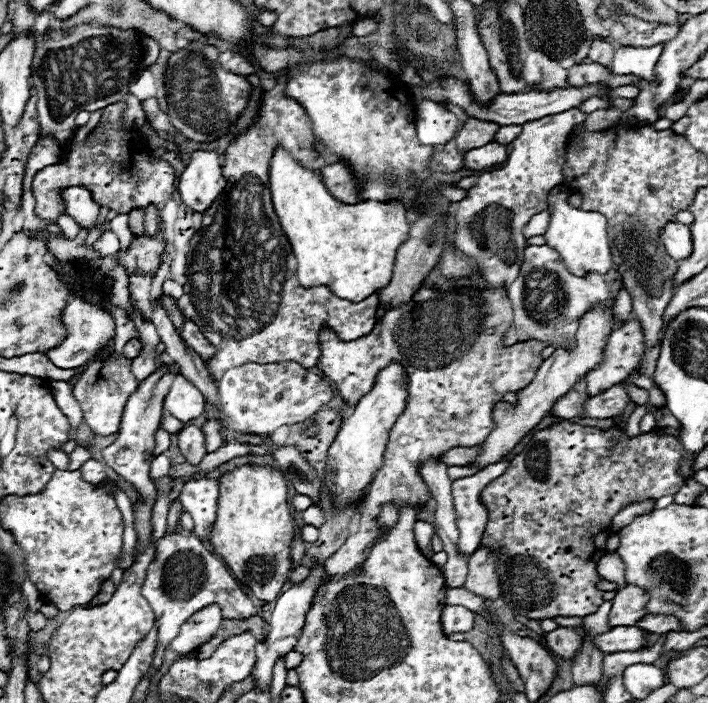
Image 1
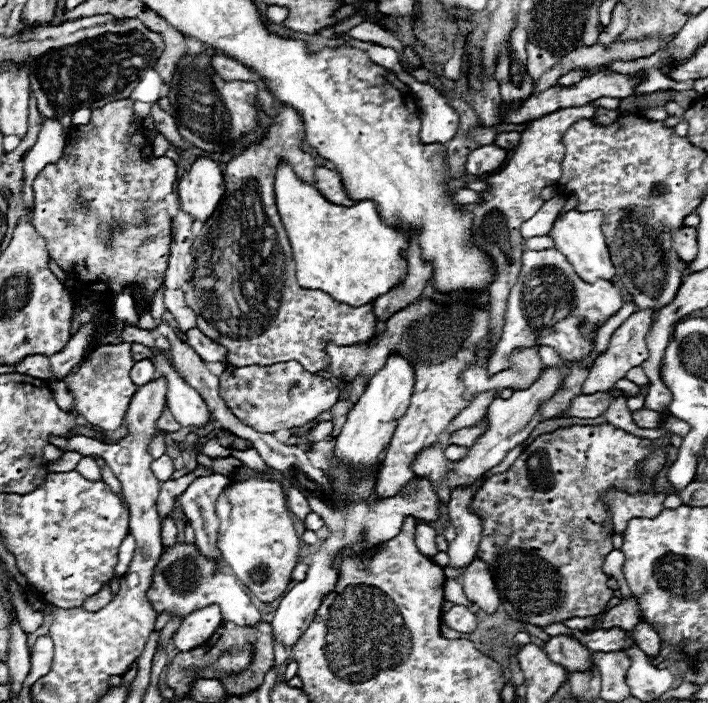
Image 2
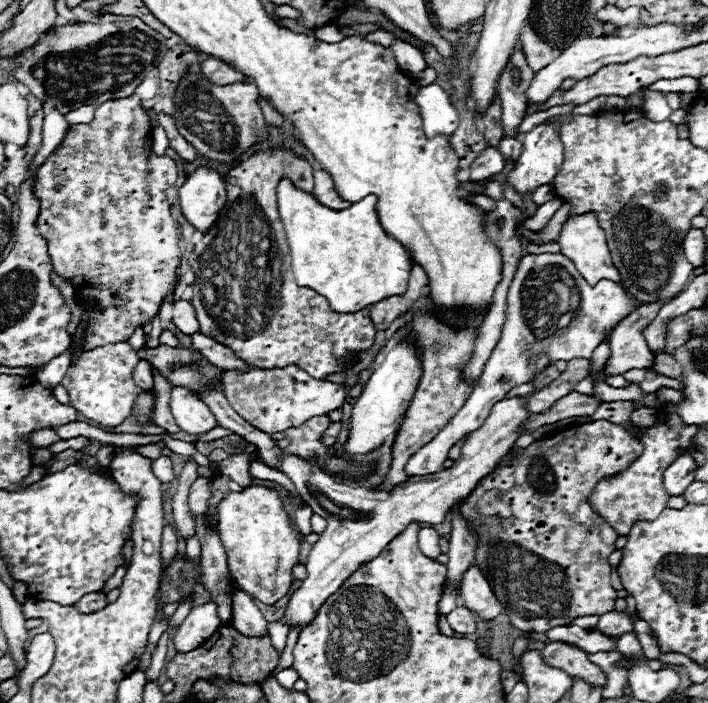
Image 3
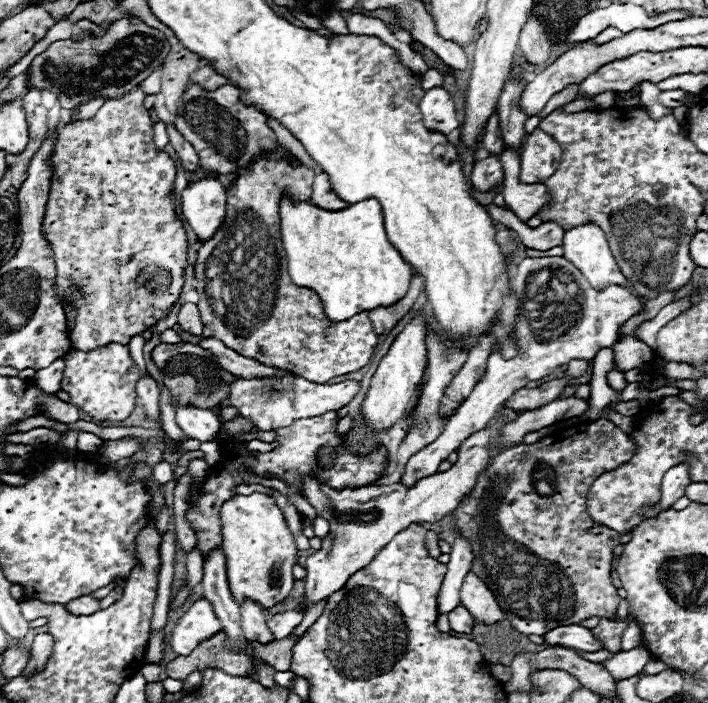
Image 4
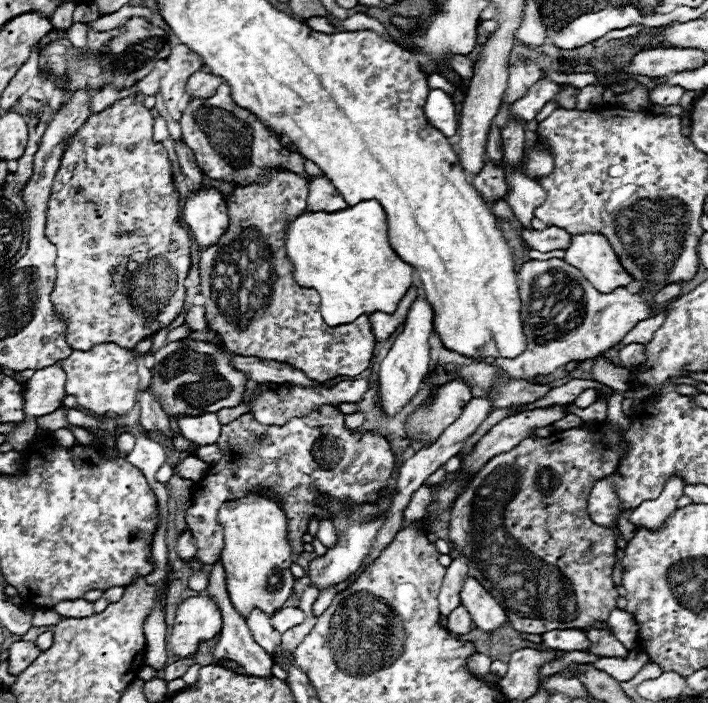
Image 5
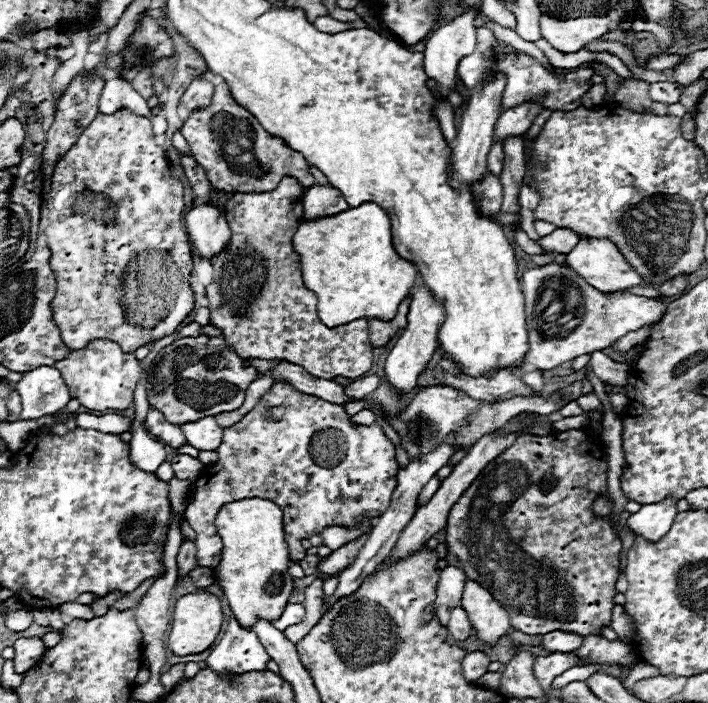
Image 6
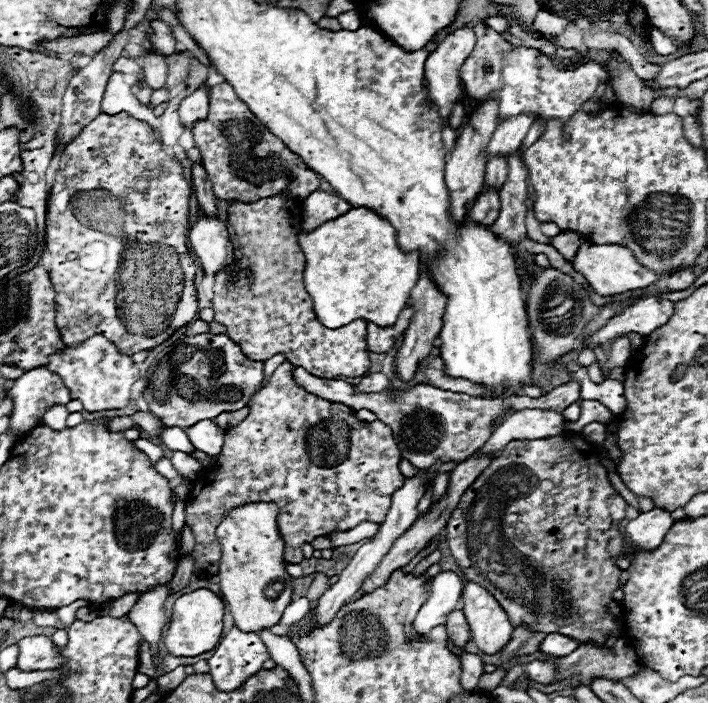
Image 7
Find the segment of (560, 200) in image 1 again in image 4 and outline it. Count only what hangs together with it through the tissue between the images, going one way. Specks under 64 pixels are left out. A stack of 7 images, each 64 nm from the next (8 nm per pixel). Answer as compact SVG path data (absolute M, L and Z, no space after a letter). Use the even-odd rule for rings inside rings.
M586 222L582 226L564 230L562 248L564 258L578 266L578 270L596 290L604 288L606 284L626 284L626 278L614 262L604 232L594 226L594 222Z

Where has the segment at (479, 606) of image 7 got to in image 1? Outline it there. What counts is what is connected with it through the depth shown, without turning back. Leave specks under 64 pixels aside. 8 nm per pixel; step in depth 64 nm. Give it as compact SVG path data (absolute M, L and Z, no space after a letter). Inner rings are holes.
M480 546L468 562L466 590L484 596L486 600L494 600L500 594L498 582L498 550L490 550Z

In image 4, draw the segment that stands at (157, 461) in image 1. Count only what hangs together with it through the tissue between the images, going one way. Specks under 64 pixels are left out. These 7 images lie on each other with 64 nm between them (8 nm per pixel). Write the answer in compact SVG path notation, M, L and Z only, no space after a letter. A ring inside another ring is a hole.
M160 460L160 462L154 466L152 476L154 476L160 484L166 484L166 482L174 480L174 468L172 468L172 464L168 464L166 460Z

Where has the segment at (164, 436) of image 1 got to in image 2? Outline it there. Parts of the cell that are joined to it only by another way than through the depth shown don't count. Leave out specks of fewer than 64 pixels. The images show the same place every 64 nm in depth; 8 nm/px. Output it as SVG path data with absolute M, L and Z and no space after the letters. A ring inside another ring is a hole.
M156 434L152 440L152 446L150 446L150 454L154 458L160 458L164 452L166 452L166 438L164 438L164 434Z

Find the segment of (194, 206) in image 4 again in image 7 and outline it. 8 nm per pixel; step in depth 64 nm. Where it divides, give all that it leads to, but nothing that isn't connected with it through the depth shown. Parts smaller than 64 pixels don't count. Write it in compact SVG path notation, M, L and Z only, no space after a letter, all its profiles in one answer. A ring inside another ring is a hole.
M204 212L190 222L190 246L194 248L200 264L216 274L222 266L232 262L232 242L222 218L210 218Z

